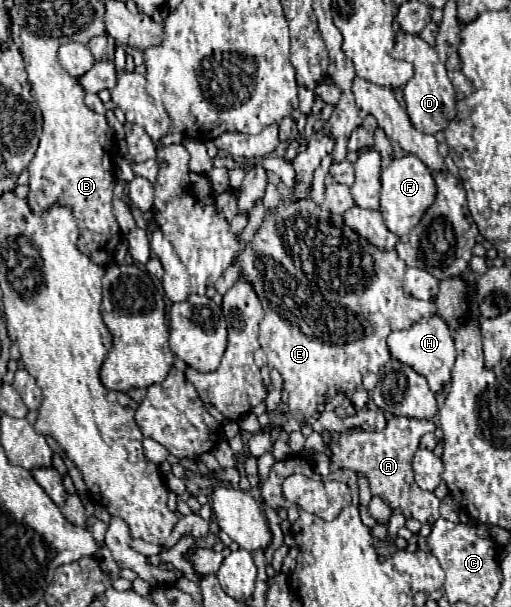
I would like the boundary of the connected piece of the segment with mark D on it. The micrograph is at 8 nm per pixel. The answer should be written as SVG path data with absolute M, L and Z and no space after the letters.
M398 32L396 44L392 50L392 58L406 60L414 64L414 76L412 80L404 86L404 102L408 116L416 130L426 132L426 134L436 134L448 126L448 122L456 116L456 98L454 98L454 86L450 78L446 76L444 64L438 60L436 50L424 42L418 34L408 34L408 32Z

